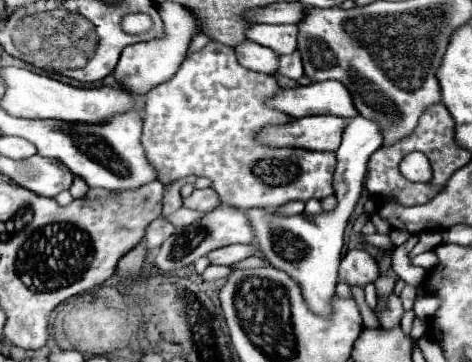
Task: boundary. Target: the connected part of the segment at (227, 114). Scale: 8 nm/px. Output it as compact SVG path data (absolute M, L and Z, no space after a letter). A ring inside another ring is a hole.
M209 42L205 48L193 52L191 56L185 58L185 62L181 64L179 72L155 86L151 92L145 94L145 120L143 120L143 136L141 136L141 142L143 142L143 148L147 152L147 158L151 160L151 164L155 164L159 176L163 176L161 182L167 182L167 180L179 180L179 178L185 178L185 176L205 176L205 178L211 178L213 180L213 186L215 186L215 192L219 194L219 198L223 200L223 204L227 206L233 206L233 208L239 208L239 210L249 210L249 208L279 208L283 206L285 202L289 200L303 200L307 202L309 198L325 198L325 196L331 196L333 190L331 190L331 180L333 180L333 172L335 172L335 164L337 164L337 158L333 152L311 152L311 150L301 150L301 148L271 148L271 146L265 146L257 140L257 132L265 126L271 126L271 124L287 124L291 122L293 118L275 110L275 108L269 108L265 102L269 98L273 98L277 92L279 92L279 82L277 78L269 76L269 74L259 74L259 72L253 72L253 70L247 70L243 68L239 62L237 62L237 56L235 56L235 50L231 46L225 46L221 42Z

